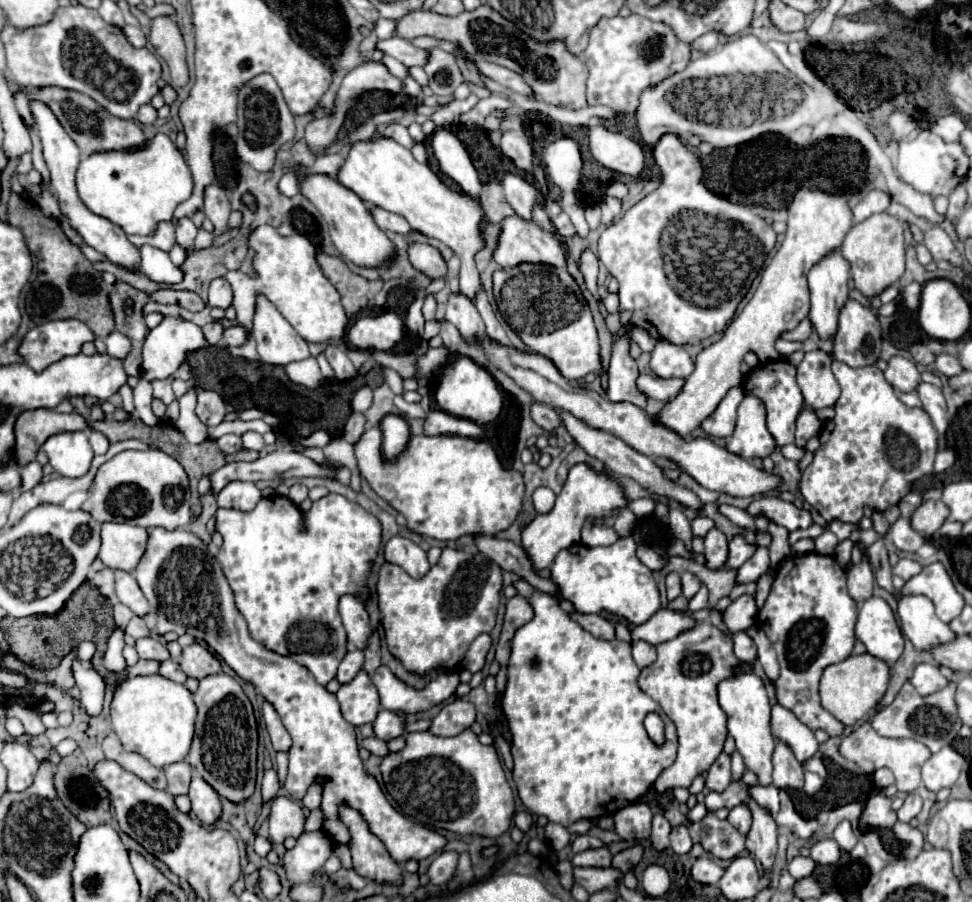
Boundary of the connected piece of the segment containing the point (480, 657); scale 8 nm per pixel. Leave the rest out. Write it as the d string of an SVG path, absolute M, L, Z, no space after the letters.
M480 634L476 636L476 640L470 644L466 656L464 656L464 662L462 662L462 668L470 670L470 672L478 672L484 668L486 664L486 654L490 652L492 648L492 638L490 634Z

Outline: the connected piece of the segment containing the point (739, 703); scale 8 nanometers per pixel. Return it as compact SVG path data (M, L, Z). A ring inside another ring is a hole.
M742 666L734 668L734 676L726 678L718 684L718 702L720 708L728 716L728 732L736 740L736 750L742 754L746 768L758 774L762 786L772 784L772 752L774 738L768 728L768 694L760 676L752 672L744 672Z

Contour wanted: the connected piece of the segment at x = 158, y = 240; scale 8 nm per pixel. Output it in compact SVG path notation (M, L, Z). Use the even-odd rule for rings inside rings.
M162 222L162 224L158 224L158 230L156 230L154 236L128 236L128 240L136 246L150 244L150 246L156 246L164 252L170 252L172 246L174 246L174 224Z

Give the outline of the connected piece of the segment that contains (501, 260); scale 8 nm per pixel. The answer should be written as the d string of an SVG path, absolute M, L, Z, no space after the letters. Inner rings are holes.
M506 216L502 220L502 230L498 234L498 242L494 248L494 262L498 266L516 266L520 262L542 262L542 264L550 264L556 268L566 268L566 250L564 240L560 240L554 232L544 232L542 228L538 228L534 222L524 222L518 216Z

